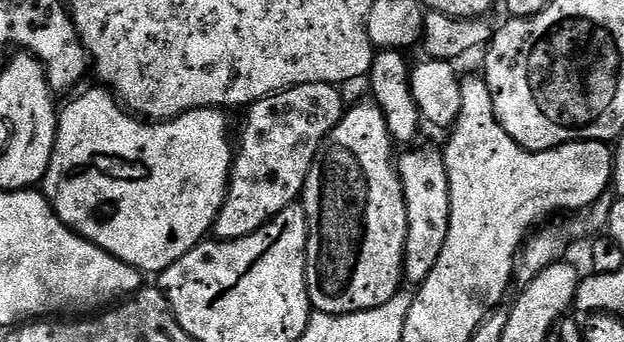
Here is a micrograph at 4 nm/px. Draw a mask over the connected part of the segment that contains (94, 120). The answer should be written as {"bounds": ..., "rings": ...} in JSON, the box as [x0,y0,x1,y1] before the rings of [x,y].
{"bounds":[44,88,235,275],"rings":[[[106,88],[100,90],[86,90],[79,98],[74,98],[65,107],[61,107],[58,115],[58,131],[56,132],[56,144],[52,152],[52,160],[48,164],[48,172],[44,179],[44,193],[50,201],[50,206],[56,212],[59,220],[69,230],[73,230],[89,242],[95,242],[104,252],[116,256],[122,262],[134,266],[147,275],[161,275],[176,260],[180,260],[199,242],[203,241],[211,233],[216,216],[226,199],[226,188],[230,184],[230,166],[234,163],[235,147],[230,146],[230,134],[226,131],[227,111],[222,108],[212,110],[192,110],[178,118],[166,121],[149,121],[127,112],[122,103]]]}

